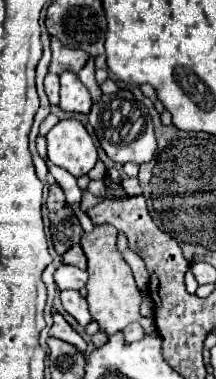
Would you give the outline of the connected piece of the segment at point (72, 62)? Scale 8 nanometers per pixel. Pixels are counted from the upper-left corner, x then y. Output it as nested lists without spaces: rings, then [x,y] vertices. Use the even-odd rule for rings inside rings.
[[[54,36],[50,38],[50,42],[52,42],[52,62],[50,62],[50,72],[54,72],[54,74],[62,74],[64,70],[78,72],[78,70],[86,64],[86,60],[88,60],[88,54],[86,54],[86,52],[68,48],[68,46],[60,44],[60,40],[56,40]]]

